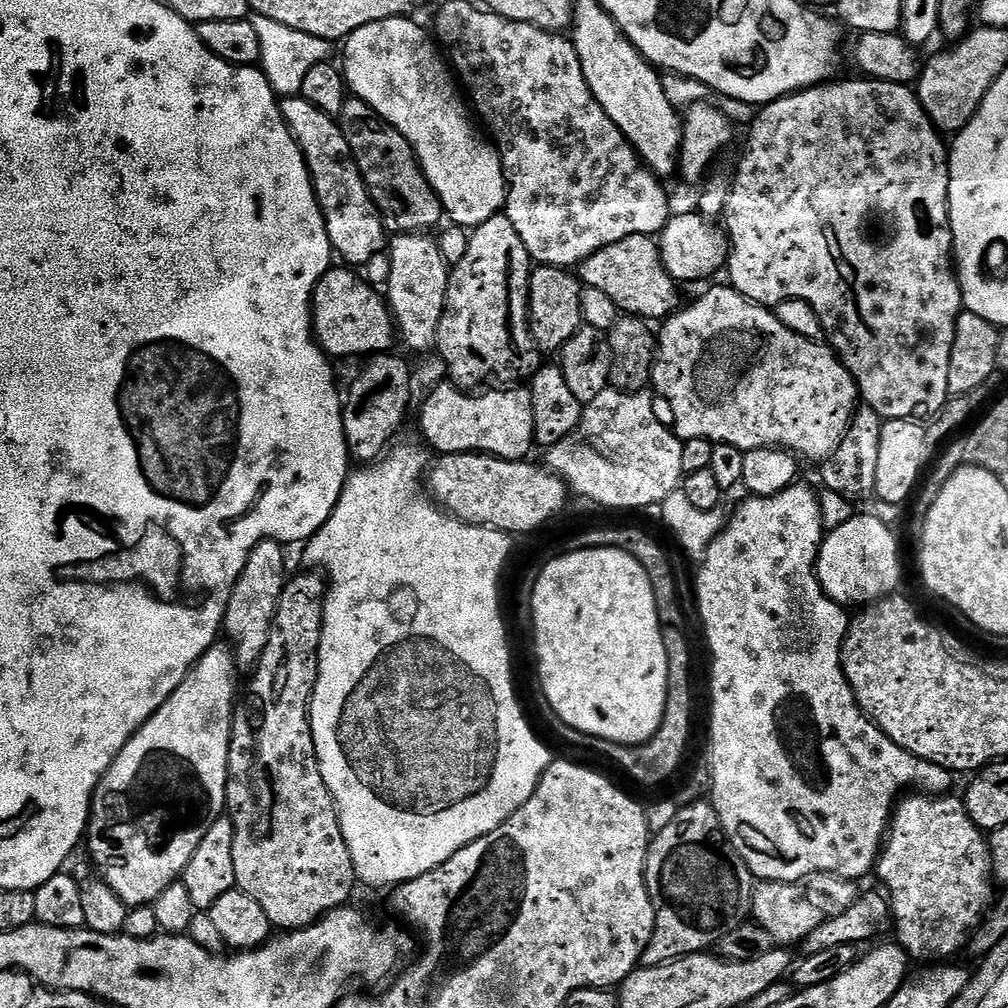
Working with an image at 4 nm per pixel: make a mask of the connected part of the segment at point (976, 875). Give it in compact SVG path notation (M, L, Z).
M952 794L905 795L895 805L886 843L874 872L888 887L890 920L893 925L896 923L895 943L913 961L948 962L960 951L963 953L998 899L998 888L992 875L992 855L985 833L968 817L963 799L956 797L955 800Z

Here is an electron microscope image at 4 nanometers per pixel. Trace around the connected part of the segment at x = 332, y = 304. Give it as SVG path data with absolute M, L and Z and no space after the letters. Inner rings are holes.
M333 266L316 283L312 292L312 335L325 356L348 360L351 356L371 358L388 354L397 347L396 322L387 299L380 296L348 266Z

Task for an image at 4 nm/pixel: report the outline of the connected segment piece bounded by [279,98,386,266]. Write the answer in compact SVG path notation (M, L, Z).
M299 98L281 99L279 105L282 118L288 123L288 129L304 155L333 253L339 259L341 256L344 259L341 261L348 266L370 263L379 252L381 255L385 251L386 229L380 211L366 190L358 166L352 161L350 146L339 123L333 117L322 114L322 110L310 106L310 102Z

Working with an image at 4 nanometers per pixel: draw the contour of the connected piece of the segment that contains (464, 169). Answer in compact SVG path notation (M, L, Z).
M402 16L362 26L351 32L343 41L342 75L347 91L355 99L369 104L387 124L394 126L394 130L402 134L402 138L406 138L425 178L438 194L447 219L453 225L471 230L497 215L505 207L504 171L500 165L499 152L491 143L483 144L480 141L480 136L472 125L473 117L470 115L469 105L445 57L438 51L433 37L429 33L428 36L412 21L412 18Z

